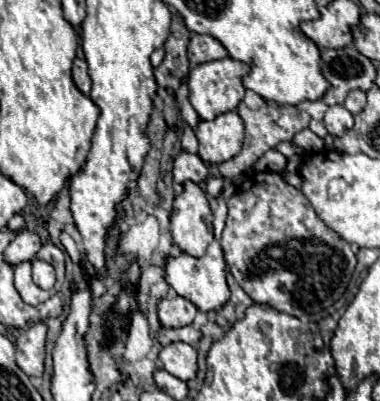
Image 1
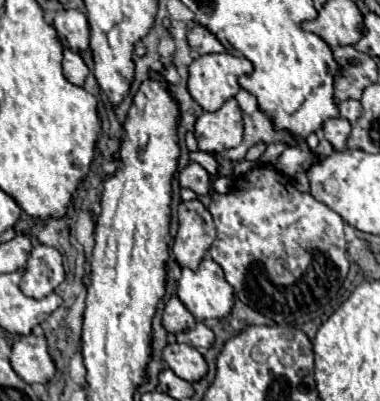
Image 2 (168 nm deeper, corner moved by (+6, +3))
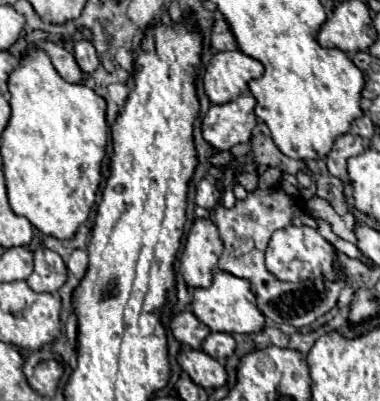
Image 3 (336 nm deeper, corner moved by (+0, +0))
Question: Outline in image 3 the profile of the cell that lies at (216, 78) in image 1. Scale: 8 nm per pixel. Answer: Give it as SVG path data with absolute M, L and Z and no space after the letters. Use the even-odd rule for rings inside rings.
M238 49L216 53L206 65L204 91L212 105L222 105L248 93L248 81L262 73L262 63Z

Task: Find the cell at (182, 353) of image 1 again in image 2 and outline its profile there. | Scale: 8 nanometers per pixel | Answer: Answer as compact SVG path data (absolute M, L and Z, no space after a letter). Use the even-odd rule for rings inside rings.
M178 342L168 344L162 350L162 360L176 376L180 376L188 382L196 382L202 376L206 376L206 372L208 372L208 364L206 364L204 356L188 344L178 344Z

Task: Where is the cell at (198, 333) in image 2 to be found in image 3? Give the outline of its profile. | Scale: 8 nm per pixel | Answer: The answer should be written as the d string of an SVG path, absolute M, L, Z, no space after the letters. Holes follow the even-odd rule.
M210 333L204 343L202 343L202 351L208 353L214 359L228 359L234 353L234 339L228 333Z

